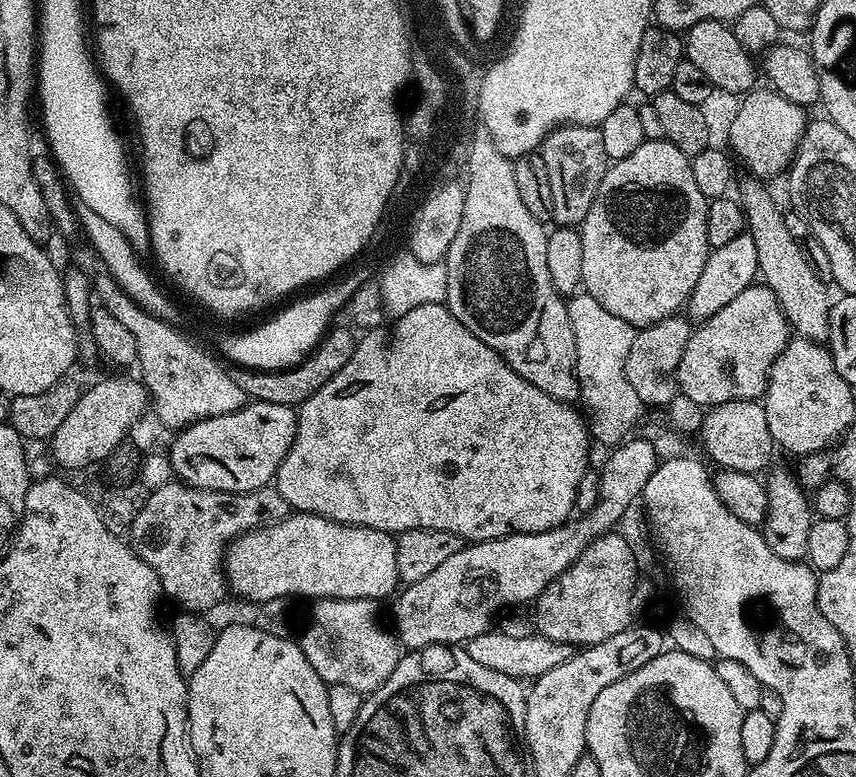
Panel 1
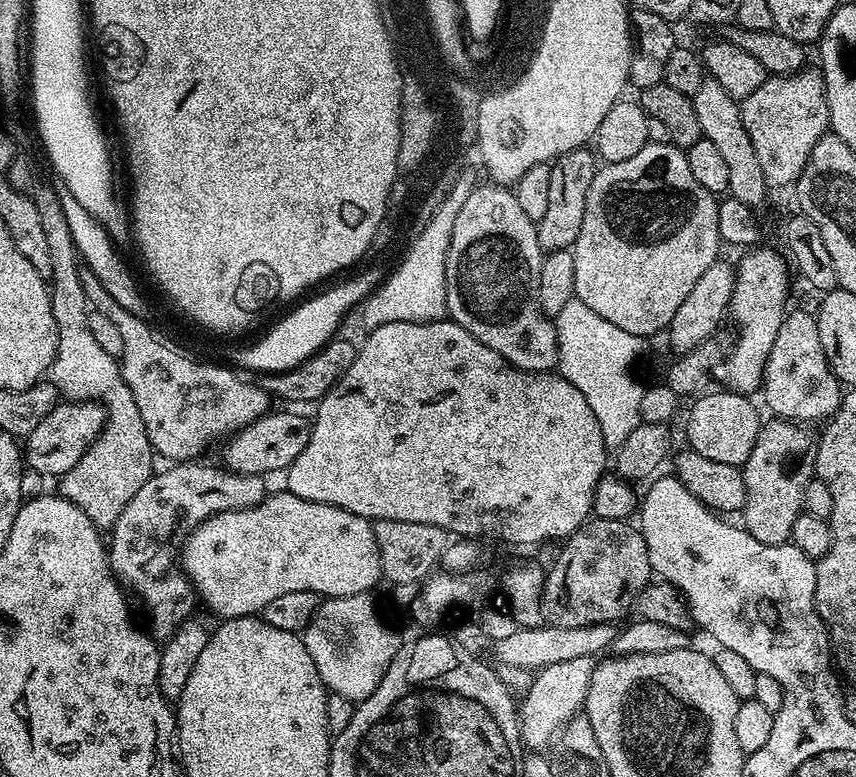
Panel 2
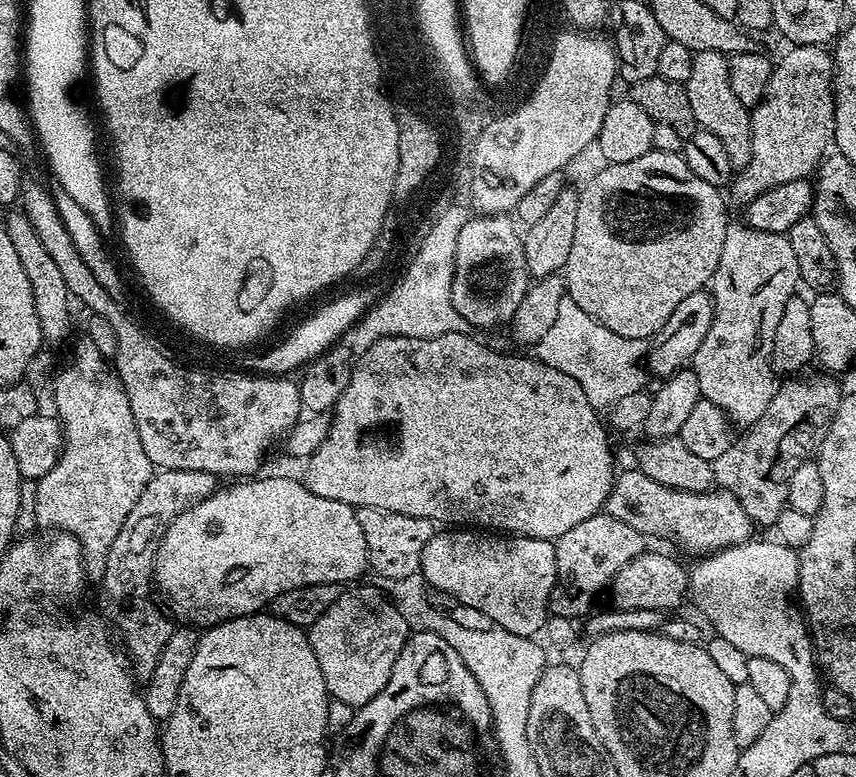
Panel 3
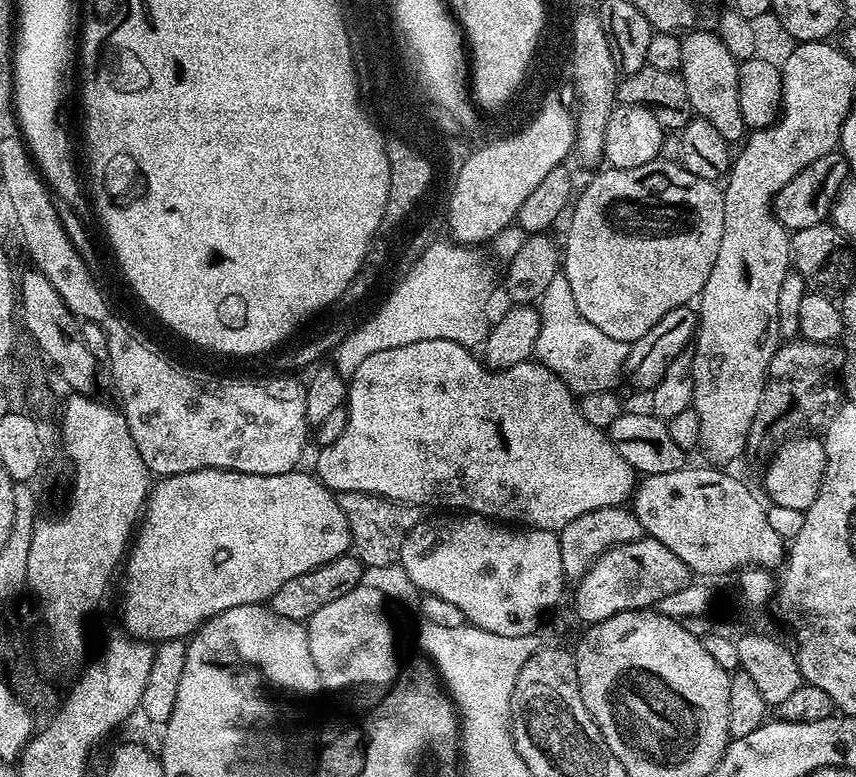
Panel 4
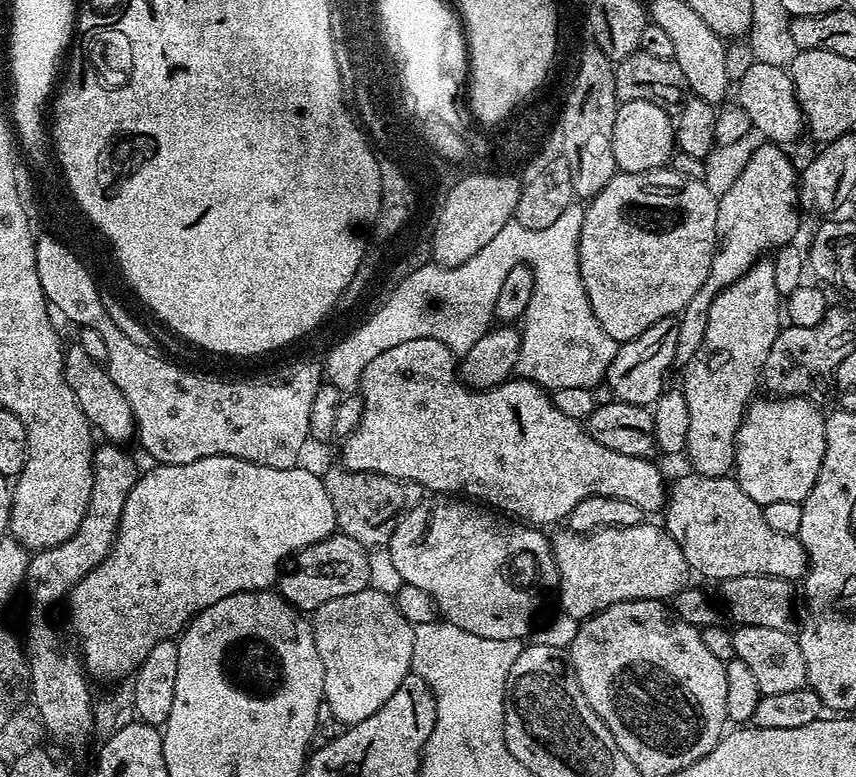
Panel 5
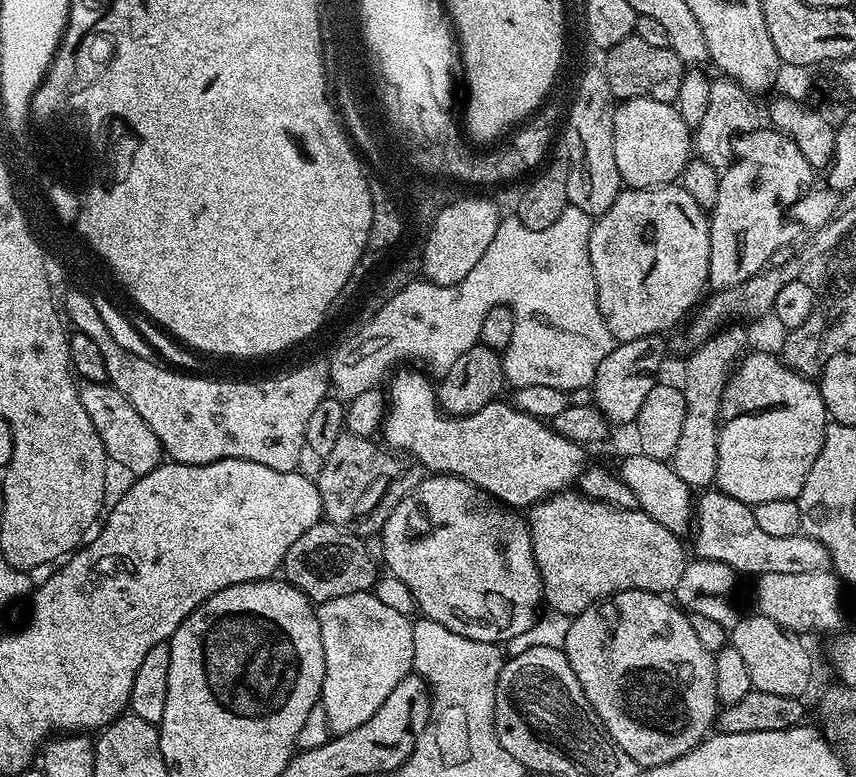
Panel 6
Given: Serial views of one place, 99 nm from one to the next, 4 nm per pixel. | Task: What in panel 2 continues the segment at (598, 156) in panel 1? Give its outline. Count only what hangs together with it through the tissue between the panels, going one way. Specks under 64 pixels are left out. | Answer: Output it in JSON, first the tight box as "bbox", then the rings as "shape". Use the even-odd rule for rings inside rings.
{"bbox":[536,147,597,253],"shape":[[[587,147],[575,148],[552,164],[550,206],[546,208],[546,214],[536,225],[538,242],[545,253],[562,252],[571,249],[576,243],[578,234],[582,230],[582,218],[586,214],[588,191],[597,171],[597,157]]]}

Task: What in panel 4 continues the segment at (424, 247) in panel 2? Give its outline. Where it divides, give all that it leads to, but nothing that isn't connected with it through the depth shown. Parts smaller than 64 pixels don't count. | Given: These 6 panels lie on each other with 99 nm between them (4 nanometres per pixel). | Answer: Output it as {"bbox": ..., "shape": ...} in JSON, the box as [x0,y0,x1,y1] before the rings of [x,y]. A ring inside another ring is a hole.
{"bbox":[334,238,490,378],"shape":[[[443,238],[435,239],[418,260],[407,269],[408,273],[395,281],[394,285],[399,291],[385,295],[386,298],[383,298],[379,305],[384,309],[384,312],[376,312],[373,315],[372,324],[353,327],[351,330],[356,333],[356,336],[348,334],[341,339],[340,344],[334,349],[334,356],[336,356],[334,366],[346,378],[351,378],[358,370],[358,366],[362,366],[362,362],[366,362],[366,358],[370,358],[370,354],[378,354],[378,350],[390,350],[394,346],[406,346],[410,342],[422,342],[423,340],[449,340],[450,342],[458,342],[463,348],[479,349],[483,345],[485,337],[488,336],[490,327],[490,319],[488,320],[490,297],[484,293],[486,286],[484,286],[482,274],[480,274],[480,282],[474,278],[464,278],[460,282],[460,292],[452,294],[452,282],[456,278],[460,278],[462,274],[466,274],[460,270],[460,266],[468,266],[472,251],[471,247],[453,242],[448,238],[445,240]]]}

